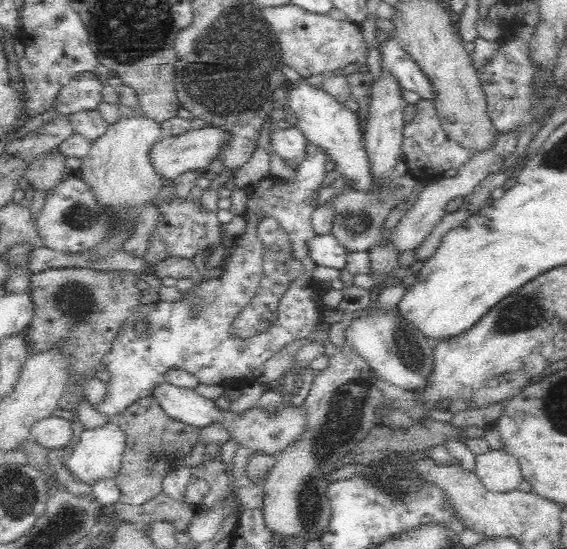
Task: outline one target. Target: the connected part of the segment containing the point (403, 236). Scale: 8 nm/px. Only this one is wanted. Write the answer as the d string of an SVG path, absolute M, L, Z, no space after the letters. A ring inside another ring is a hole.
M521 130L505 132L505 134L499 134L495 131L495 144L489 146L487 150L471 154L470 159L459 168L457 175L439 179L424 187L423 192L418 195L419 200L406 212L390 232L389 239L391 239L391 245L399 250L399 252L403 252L403 250L415 250L427 238L427 234L435 228L441 217L446 214L444 209L448 202L451 202L455 198L465 198L469 194L472 194L473 190L485 176L491 174L491 172L501 170L504 160L513 154L520 134Z

